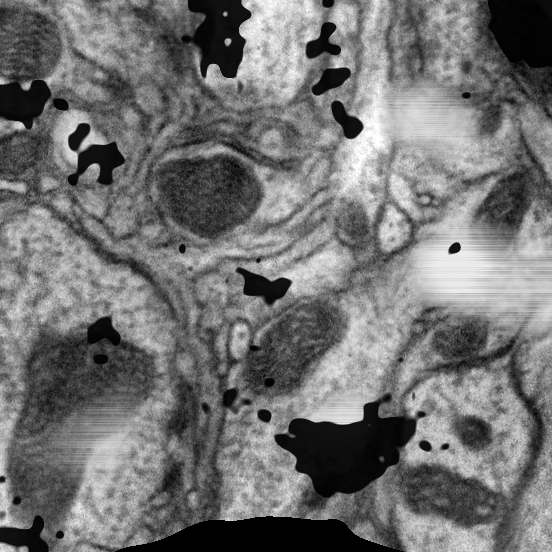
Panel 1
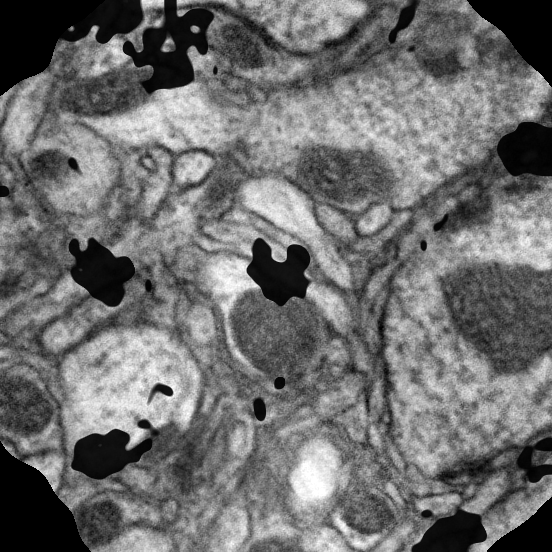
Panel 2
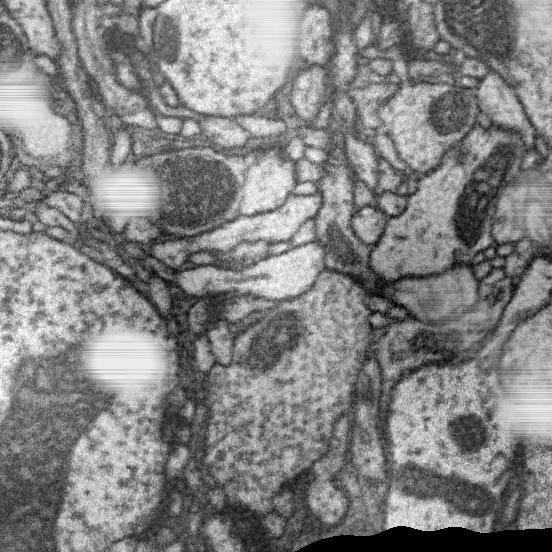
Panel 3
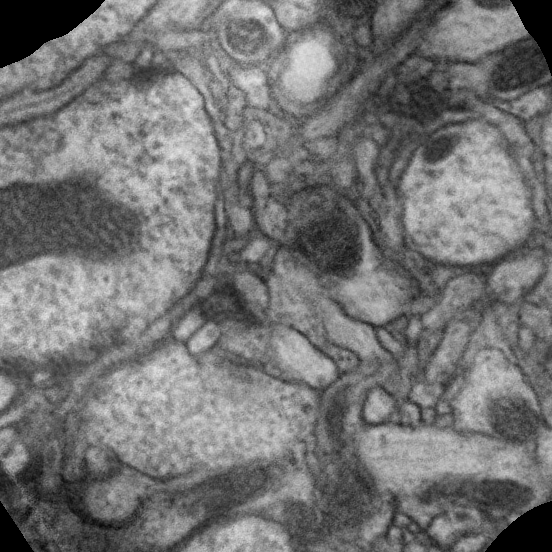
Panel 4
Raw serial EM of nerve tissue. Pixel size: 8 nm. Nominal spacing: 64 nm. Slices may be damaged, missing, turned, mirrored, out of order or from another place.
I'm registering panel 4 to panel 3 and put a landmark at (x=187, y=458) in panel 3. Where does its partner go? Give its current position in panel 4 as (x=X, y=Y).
(x=89, y=361)

